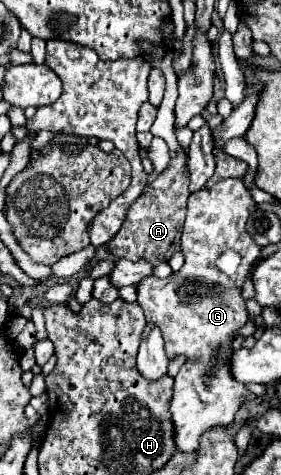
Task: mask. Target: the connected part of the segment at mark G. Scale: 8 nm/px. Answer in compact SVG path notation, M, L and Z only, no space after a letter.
M221 180L211 190L203 188L189 196L187 202L187 220L181 234L181 252L185 256L185 264L179 272L161 280L155 276L143 278L137 286L137 302L145 312L147 322L153 322L161 328L165 346L169 350L181 350L179 354L187 356L187 362L181 366L175 378L175 394L171 402L171 416L175 424L177 448L181 452L197 450L201 436L217 426L233 424L235 414L253 394L247 384L237 382L231 372L231 354L233 354L233 338L247 324L247 306L243 298L243 284L251 264L259 258L261 246L257 246L251 236L245 232L245 224L257 204L247 192L243 180Z

